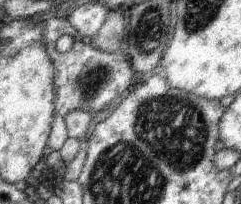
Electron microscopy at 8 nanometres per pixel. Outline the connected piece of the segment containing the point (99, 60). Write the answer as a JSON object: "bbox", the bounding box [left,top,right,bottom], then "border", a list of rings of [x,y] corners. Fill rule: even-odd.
{"bbox":[42,18,135,117],"border":[[[50,18],[42,23],[45,29],[47,52],[56,67],[55,92],[57,98],[55,103],[58,113],[56,116],[65,117],[70,111],[77,109],[83,109],[92,114],[102,111],[110,103],[112,105],[112,101],[119,93],[126,91],[132,85],[135,69],[126,51],[110,54],[95,48],[91,43],[82,43],[83,35],[67,18]],[[62,35],[71,36],[74,42],[67,52],[60,53],[56,49],[56,41]]]}

